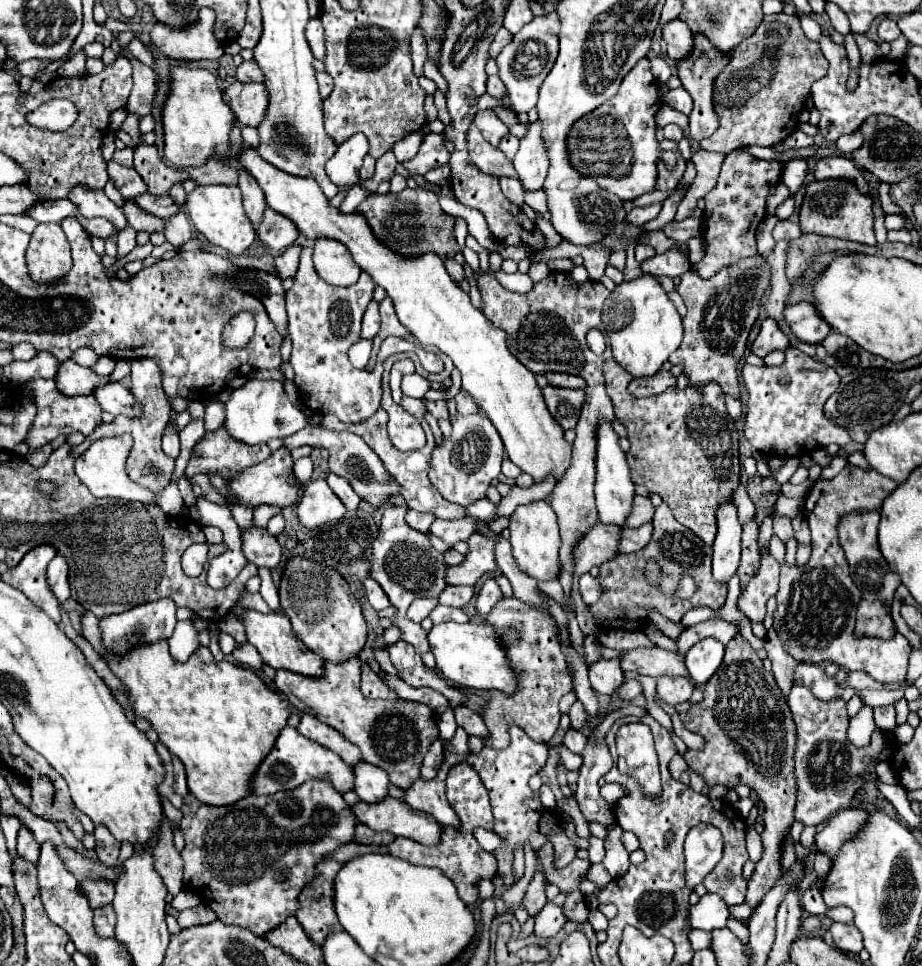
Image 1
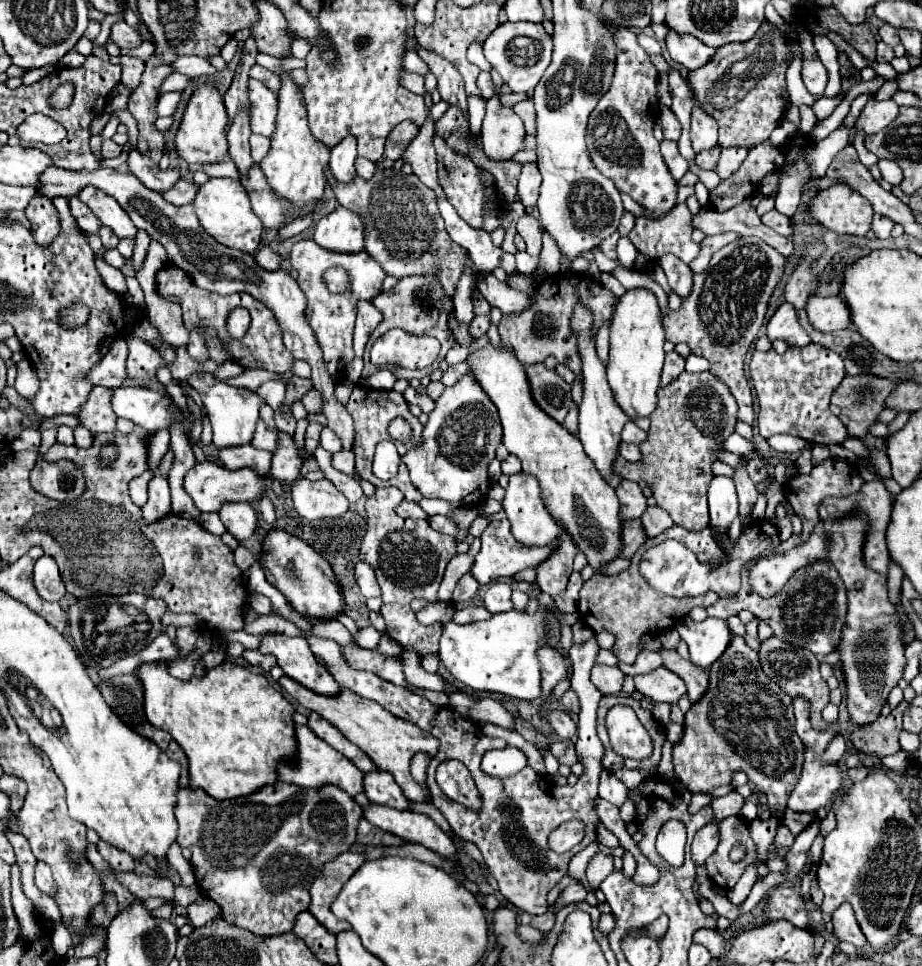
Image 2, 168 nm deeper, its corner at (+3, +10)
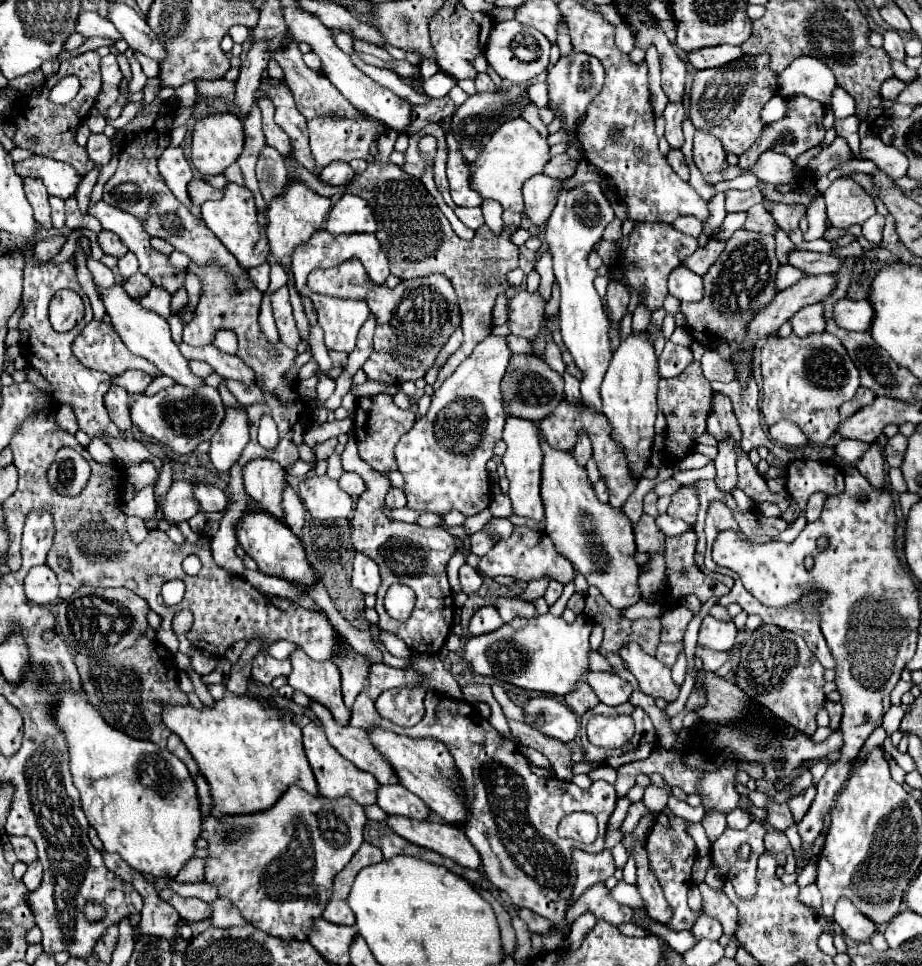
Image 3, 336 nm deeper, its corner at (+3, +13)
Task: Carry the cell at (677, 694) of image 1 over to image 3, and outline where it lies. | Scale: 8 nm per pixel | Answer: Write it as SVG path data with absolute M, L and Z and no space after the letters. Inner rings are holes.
M627 644L625 648L621 648L619 656L633 672L639 688L645 694L653 698L665 698L667 702L673 702L679 696L679 686L671 678L671 668L661 664L657 658L645 654L637 644Z

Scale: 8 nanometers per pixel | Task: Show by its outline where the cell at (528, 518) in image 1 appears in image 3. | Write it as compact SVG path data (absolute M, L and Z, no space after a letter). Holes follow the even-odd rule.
M507 416L503 430L503 440L507 442L507 452L503 456L503 466L507 468L507 478L511 482L511 488L509 488L511 506L517 516L525 516L535 522L541 522L545 518L543 502L541 502L541 494L539 494L539 476L541 476L541 462L543 462L539 436L541 436L541 430L535 422Z

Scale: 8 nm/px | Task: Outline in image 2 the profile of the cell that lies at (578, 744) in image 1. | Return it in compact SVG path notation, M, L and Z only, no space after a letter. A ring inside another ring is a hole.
M559 709L549 711L549 713L547 713L547 721L549 721L549 725L555 729L555 733L559 735L559 739L563 739L563 741L565 741L565 739L573 739L575 733L577 733L575 721L573 721L571 715L565 713L565 711L559 711Z

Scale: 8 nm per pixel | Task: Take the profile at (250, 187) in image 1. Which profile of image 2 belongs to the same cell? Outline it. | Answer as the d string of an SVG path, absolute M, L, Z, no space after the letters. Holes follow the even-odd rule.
M239 107L231 127L229 127L229 133L227 133L227 141L229 141L229 153L231 153L231 159L235 161L239 173L245 177L249 167L253 165L253 159L249 155L249 135L251 135L251 127L249 127L249 109L243 109Z

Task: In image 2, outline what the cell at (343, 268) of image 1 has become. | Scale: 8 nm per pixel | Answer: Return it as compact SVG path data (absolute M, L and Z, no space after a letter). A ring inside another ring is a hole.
M337 207L333 213L319 219L315 227L315 241L331 251L357 253L363 251L365 229L361 217L345 207Z

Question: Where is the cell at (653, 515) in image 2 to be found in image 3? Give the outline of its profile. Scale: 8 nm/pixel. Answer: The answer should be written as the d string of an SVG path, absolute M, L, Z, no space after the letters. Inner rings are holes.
M659 514L659 516L655 518L655 522L657 522L659 530L661 530L665 536L679 536L681 532L687 532L687 530L689 530L689 526L687 526L683 520L671 518L669 514Z

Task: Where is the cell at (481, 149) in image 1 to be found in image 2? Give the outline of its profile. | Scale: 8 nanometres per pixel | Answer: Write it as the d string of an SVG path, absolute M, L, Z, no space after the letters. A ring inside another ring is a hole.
M419 45L415 47L415 51L427 63L429 71L437 77L437 89L439 89L441 97L445 101L449 101L451 105L467 109L467 93L463 89L463 77L459 75L459 71L441 55L435 55Z

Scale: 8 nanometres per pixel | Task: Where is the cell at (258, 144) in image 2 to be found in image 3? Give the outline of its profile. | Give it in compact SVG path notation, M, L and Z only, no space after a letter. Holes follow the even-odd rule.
M263 146L261 154L259 154L259 162L257 162L257 180L259 180L259 188L263 198L267 200L267 204L285 188L287 184L287 172L285 168L281 168L283 164L283 156L271 148L271 146Z

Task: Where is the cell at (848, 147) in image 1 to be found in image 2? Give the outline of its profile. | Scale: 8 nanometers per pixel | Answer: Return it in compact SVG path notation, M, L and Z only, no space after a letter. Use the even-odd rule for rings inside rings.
M891 99L879 101L879 103L869 101L867 107L863 109L863 113L857 119L857 129L865 131L867 135L885 129L887 125L891 125L897 119L895 109L897 109L897 115L899 115L899 105L895 105L895 101L891 101Z

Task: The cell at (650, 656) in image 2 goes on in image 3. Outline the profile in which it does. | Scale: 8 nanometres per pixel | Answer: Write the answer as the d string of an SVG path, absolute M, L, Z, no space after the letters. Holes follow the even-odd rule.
M659 642L657 652L655 652L655 658L659 662L663 662L665 666L673 666L681 648L683 648L683 642L675 642L675 644L673 642Z

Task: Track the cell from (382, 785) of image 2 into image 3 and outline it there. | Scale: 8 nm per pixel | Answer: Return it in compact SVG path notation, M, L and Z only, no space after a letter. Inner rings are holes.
M387 784L379 786L377 790L377 804L387 814L409 816L415 820L425 820L429 816L429 808L419 800L415 794L401 788L401 784Z

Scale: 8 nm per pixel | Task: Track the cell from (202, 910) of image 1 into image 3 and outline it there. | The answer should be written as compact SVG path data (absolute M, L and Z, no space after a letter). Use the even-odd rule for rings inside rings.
M217 898L217 900L209 902L209 906L211 906L209 922L211 922L211 926L215 926L215 928L229 928L229 926L247 924L247 920L243 920L243 918L239 916L239 910L237 910L229 900Z

